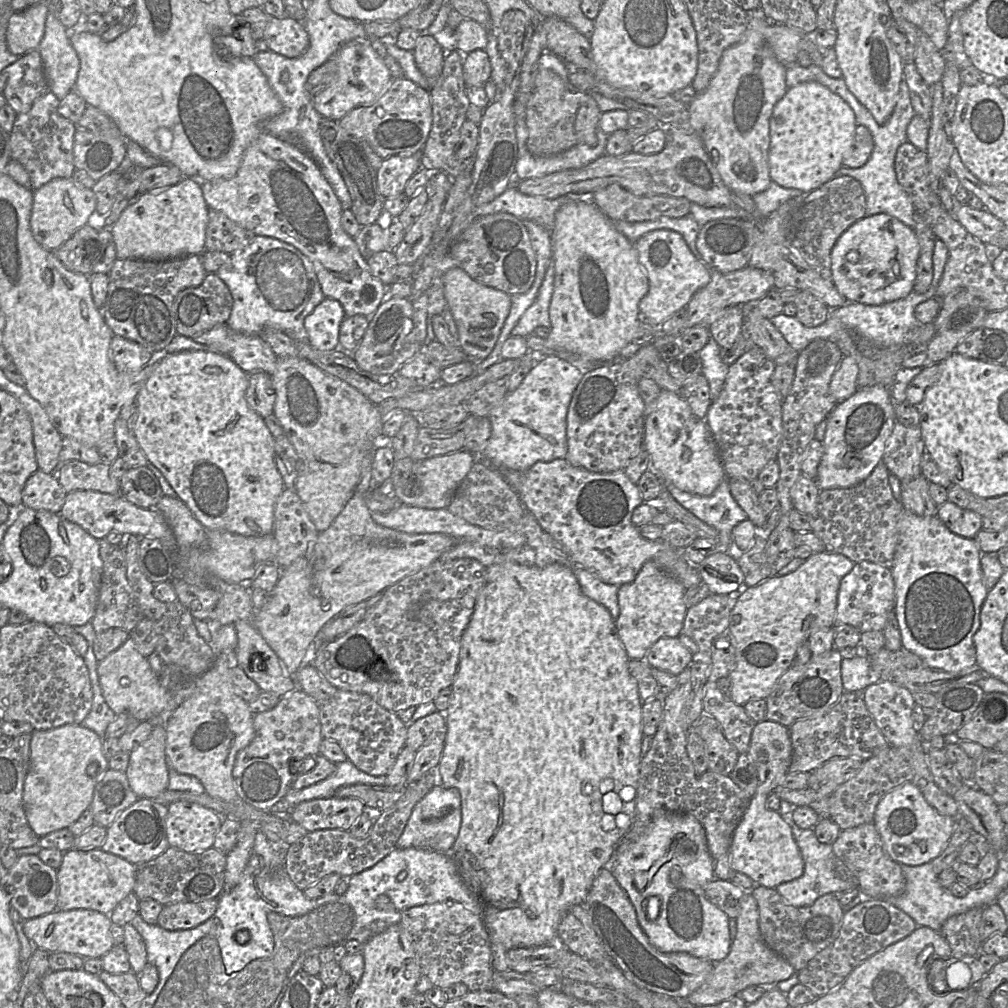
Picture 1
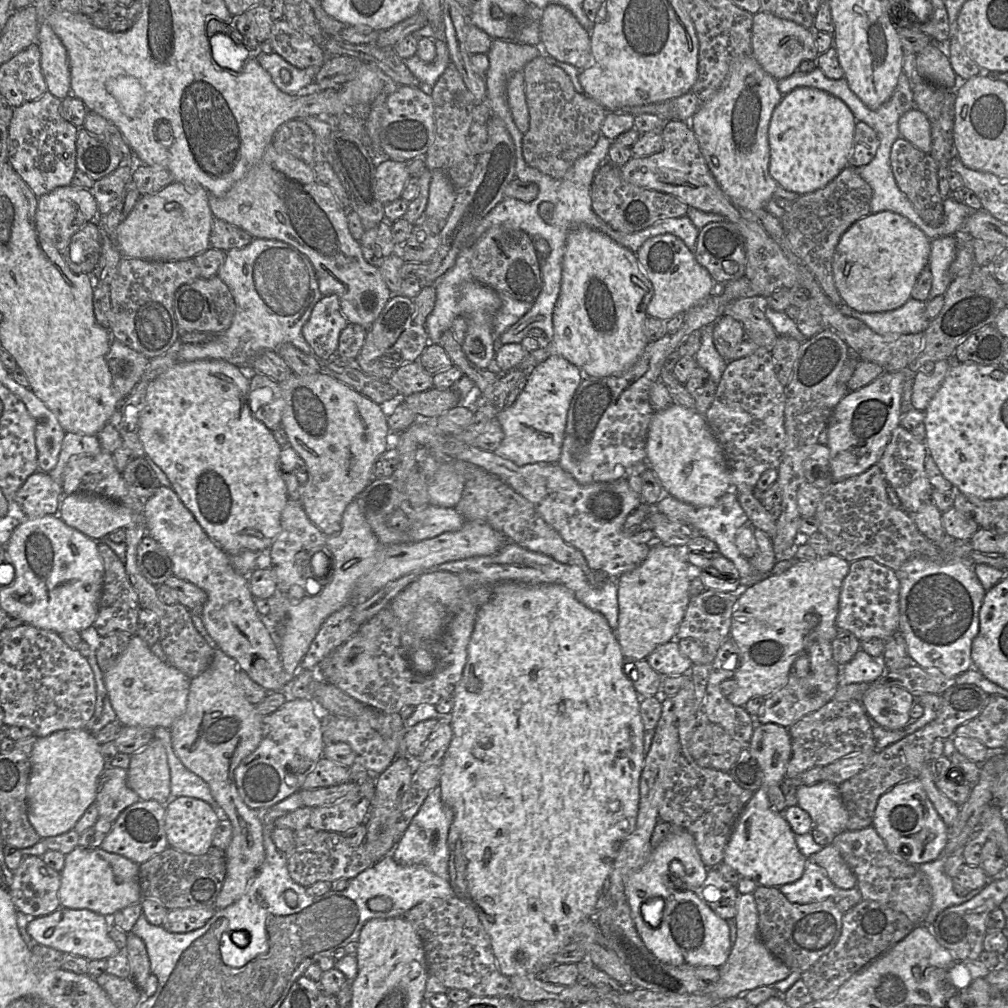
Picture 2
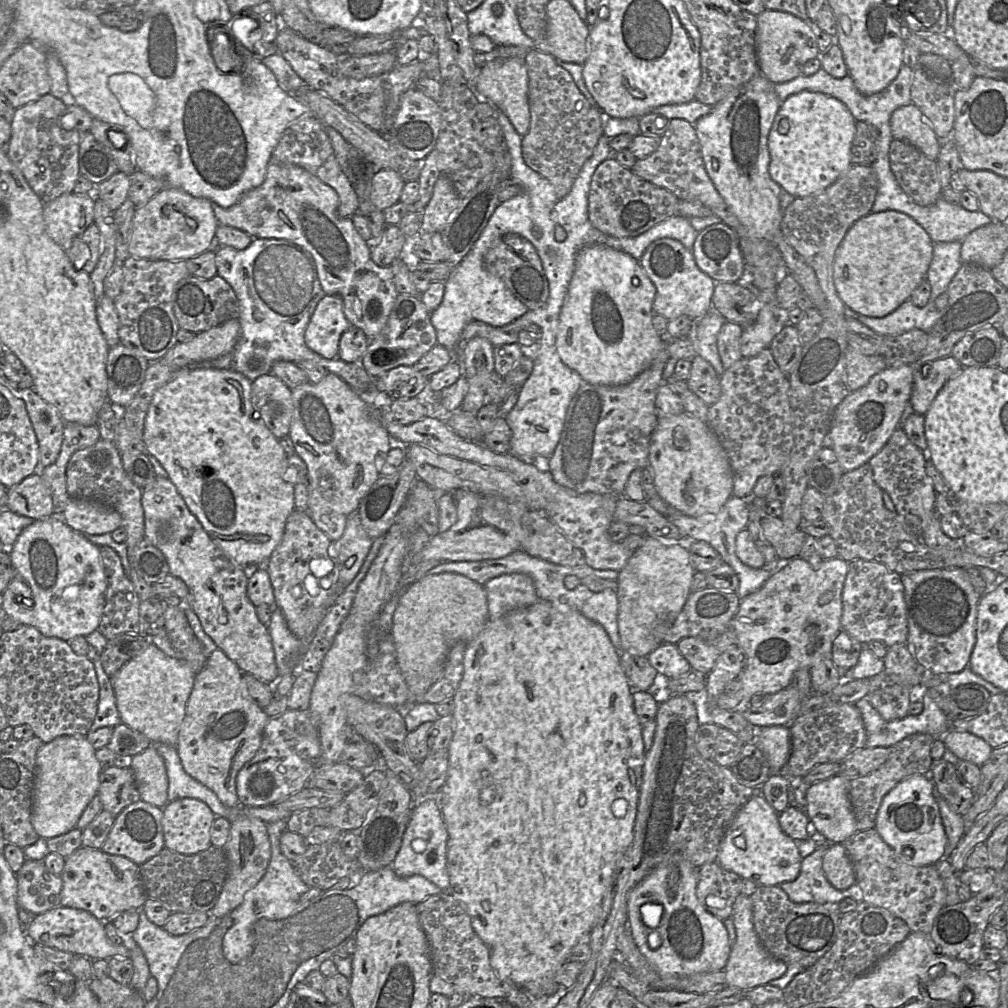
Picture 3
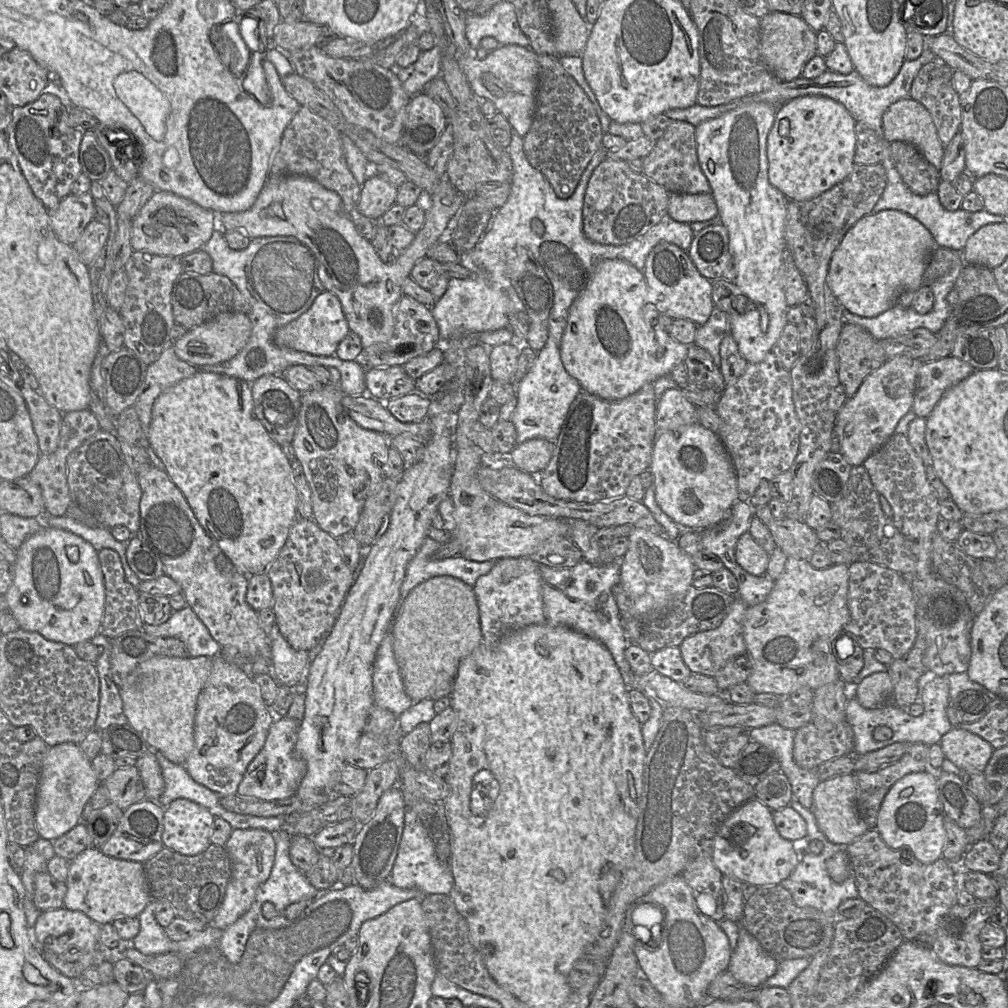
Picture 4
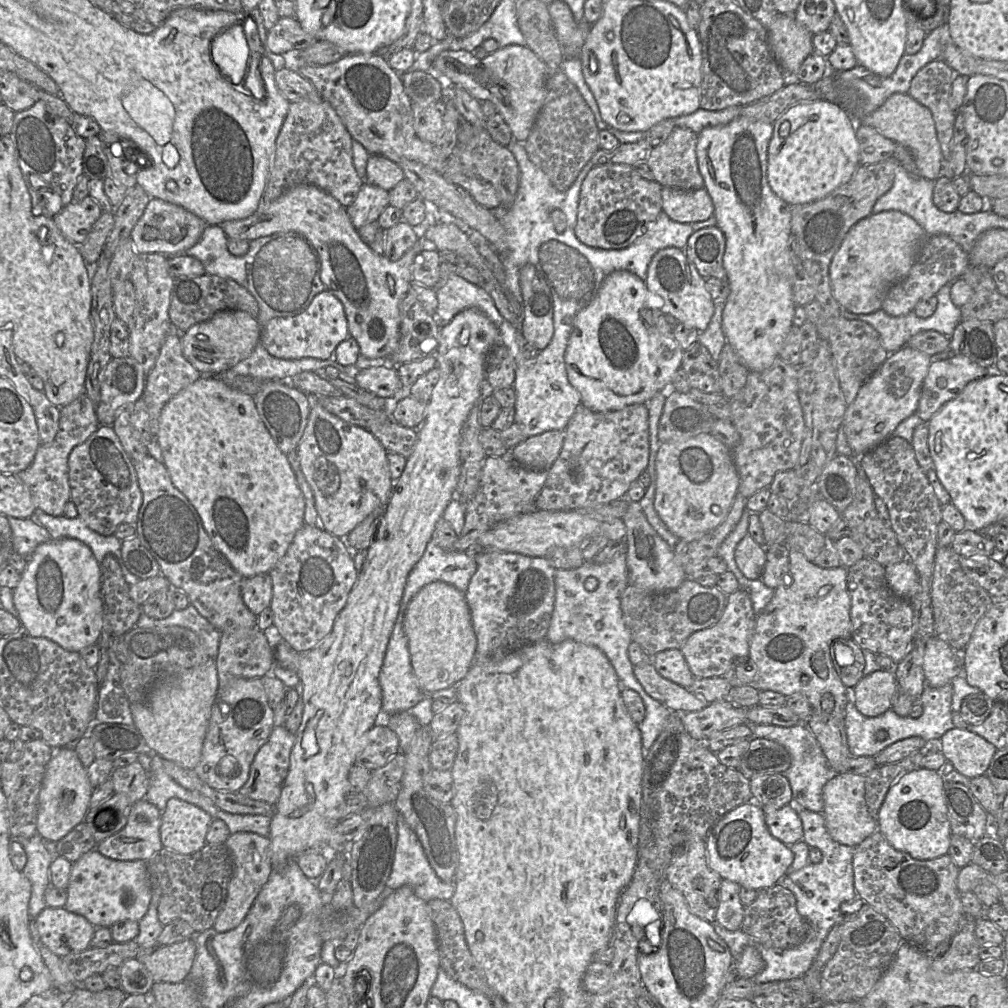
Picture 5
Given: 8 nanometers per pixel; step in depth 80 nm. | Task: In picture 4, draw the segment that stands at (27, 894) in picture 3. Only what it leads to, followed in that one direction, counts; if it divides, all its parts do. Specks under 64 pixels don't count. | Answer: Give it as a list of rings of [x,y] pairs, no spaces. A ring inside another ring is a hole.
[[[48,871],[36,875],[33,903],[39,911],[45,912],[64,907],[63,901],[66,893],[66,883],[56,880]]]

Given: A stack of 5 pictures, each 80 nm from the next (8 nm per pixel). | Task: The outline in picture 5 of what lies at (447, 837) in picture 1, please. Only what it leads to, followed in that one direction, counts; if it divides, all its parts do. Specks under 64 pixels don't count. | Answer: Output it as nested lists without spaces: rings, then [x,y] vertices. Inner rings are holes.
[[[402,816],[397,819],[397,843],[391,873],[386,882],[387,890],[396,890],[403,885],[410,886],[416,896],[426,903],[432,899],[450,900],[455,892],[454,883],[443,882],[430,866],[423,847],[414,831]]]

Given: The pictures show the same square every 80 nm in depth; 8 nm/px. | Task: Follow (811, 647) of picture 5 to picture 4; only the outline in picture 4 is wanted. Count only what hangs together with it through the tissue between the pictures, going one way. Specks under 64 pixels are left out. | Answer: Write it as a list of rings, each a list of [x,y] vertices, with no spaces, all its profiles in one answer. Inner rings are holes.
[[[789,556],[784,571],[774,581],[767,598],[757,605],[747,607],[743,635],[747,653],[752,659],[752,670],[746,683],[756,694],[766,692],[786,698],[801,686],[814,691],[840,678],[832,645],[842,635],[849,621],[848,578],[847,564],[832,564],[817,569],[807,560]]]

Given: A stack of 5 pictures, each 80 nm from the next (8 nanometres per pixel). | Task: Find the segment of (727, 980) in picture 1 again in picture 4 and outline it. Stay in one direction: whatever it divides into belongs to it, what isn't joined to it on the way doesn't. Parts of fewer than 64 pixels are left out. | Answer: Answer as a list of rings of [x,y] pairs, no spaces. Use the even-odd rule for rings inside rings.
[[[739,922],[738,941],[727,971],[743,986],[762,987],[776,973],[777,964],[778,961]]]

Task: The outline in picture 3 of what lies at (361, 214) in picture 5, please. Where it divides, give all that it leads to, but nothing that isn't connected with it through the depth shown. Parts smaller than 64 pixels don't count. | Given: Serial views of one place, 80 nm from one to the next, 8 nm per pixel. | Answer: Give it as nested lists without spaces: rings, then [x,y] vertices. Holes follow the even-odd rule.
[[[375,168],[370,194],[371,203],[380,211],[396,204],[405,181],[395,170]]]

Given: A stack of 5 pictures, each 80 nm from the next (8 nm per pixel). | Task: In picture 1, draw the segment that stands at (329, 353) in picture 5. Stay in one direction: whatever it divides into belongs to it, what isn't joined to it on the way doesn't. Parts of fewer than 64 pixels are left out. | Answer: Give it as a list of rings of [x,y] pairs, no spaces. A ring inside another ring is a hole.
[[[325,297],[304,320],[308,343],[319,351],[338,349],[340,325],[345,317],[341,304]]]

